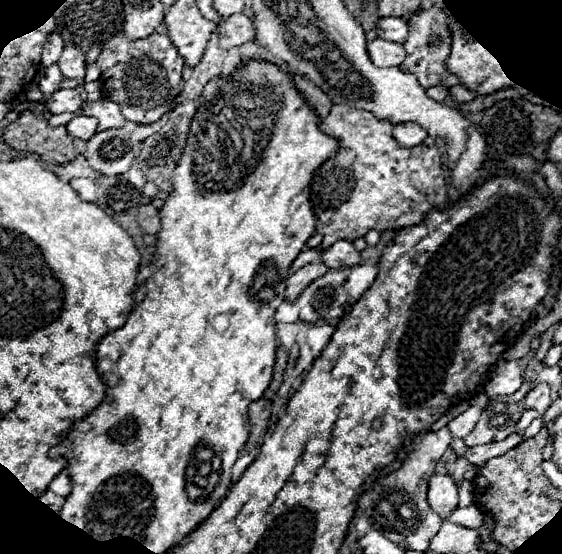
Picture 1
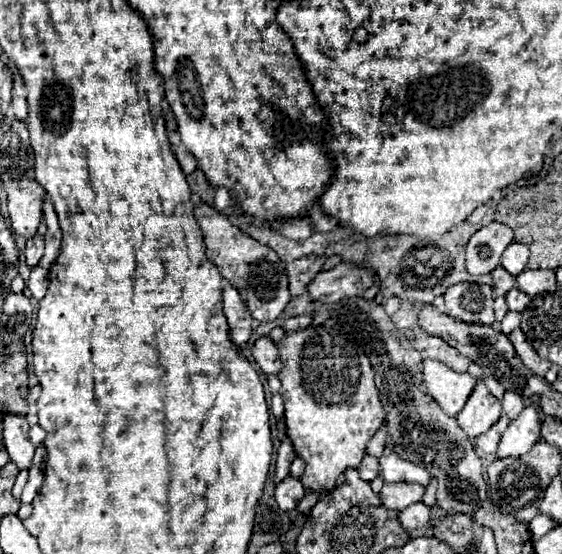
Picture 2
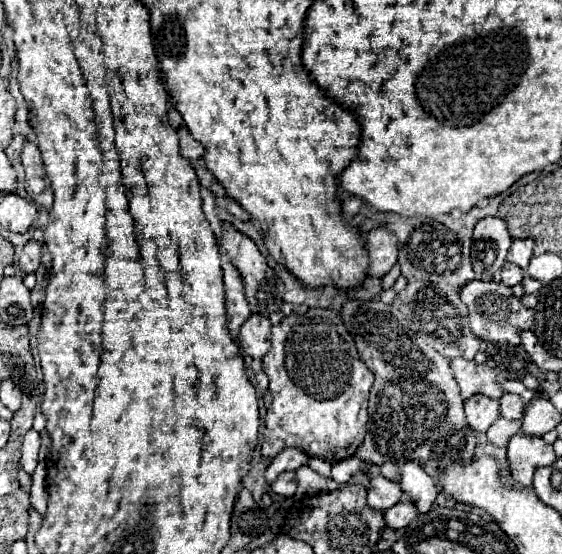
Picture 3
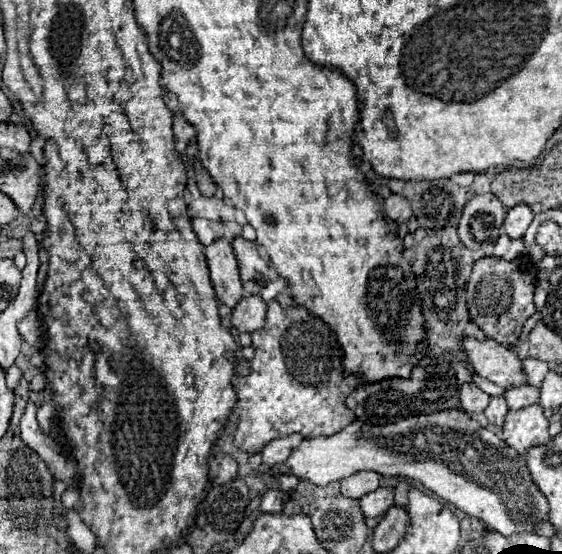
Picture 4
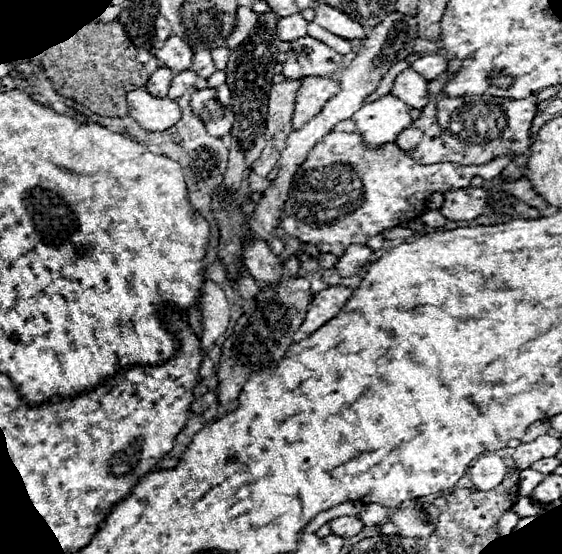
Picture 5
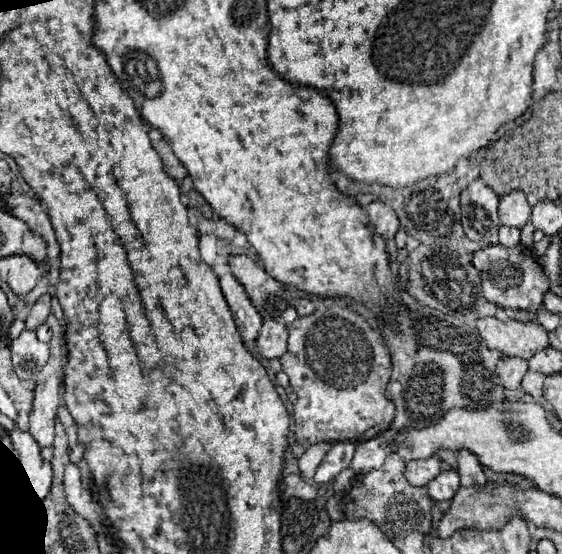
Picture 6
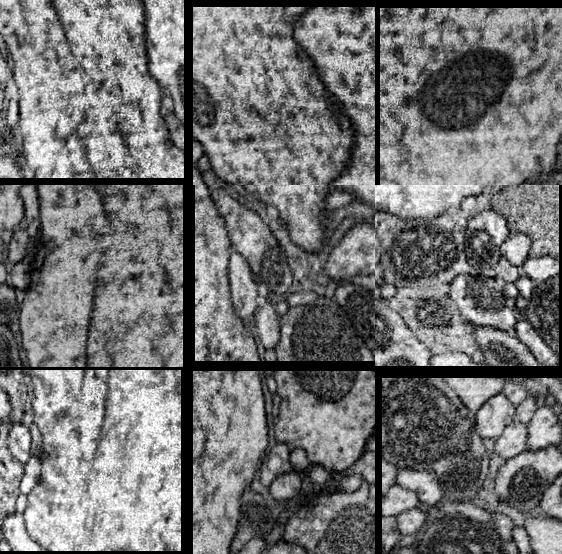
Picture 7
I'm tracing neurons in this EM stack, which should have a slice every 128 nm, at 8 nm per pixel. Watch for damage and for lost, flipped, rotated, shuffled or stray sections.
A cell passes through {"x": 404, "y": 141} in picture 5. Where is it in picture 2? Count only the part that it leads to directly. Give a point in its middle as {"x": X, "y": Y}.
{"x": 371, "y": 468}

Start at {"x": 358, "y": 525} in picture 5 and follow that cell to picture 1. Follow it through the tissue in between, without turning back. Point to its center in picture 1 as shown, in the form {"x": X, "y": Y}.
{"x": 477, "y": 455}

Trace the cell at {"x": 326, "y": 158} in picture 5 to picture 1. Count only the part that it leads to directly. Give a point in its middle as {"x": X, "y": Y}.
{"x": 369, "y": 182}

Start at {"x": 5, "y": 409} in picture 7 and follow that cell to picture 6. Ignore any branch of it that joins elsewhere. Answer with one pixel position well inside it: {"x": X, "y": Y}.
{"x": 50, "y": 380}

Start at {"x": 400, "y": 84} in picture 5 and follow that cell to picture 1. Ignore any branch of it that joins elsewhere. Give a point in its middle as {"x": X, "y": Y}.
{"x": 382, "y": 52}

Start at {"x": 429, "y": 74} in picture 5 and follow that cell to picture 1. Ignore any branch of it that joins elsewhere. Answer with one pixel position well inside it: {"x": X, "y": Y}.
{"x": 395, "y": 28}

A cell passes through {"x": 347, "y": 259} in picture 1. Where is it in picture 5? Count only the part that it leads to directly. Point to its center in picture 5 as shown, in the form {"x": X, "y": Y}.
{"x": 356, "y": 255}

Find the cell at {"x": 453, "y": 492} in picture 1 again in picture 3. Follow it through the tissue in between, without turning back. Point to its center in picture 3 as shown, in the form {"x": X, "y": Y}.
{"x": 16, "y": 214}

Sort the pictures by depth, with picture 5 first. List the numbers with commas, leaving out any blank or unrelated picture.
5, 2, 7, 3, 6, 4, 1

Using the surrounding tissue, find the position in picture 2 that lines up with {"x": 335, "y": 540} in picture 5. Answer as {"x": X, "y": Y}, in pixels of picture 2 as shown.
{"x": 27, "y": 228}

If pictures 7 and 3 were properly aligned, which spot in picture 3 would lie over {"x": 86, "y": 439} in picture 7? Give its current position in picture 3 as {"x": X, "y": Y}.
{"x": 92, "y": 445}

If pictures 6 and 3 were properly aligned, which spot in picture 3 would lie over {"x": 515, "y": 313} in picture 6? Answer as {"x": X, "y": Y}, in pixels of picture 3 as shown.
{"x": 501, "y": 356}

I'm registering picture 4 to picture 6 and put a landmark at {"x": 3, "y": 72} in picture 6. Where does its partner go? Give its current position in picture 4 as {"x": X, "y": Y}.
{"x": 31, "y": 5}

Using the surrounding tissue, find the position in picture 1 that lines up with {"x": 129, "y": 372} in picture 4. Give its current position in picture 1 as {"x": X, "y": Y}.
{"x": 466, "y": 293}

